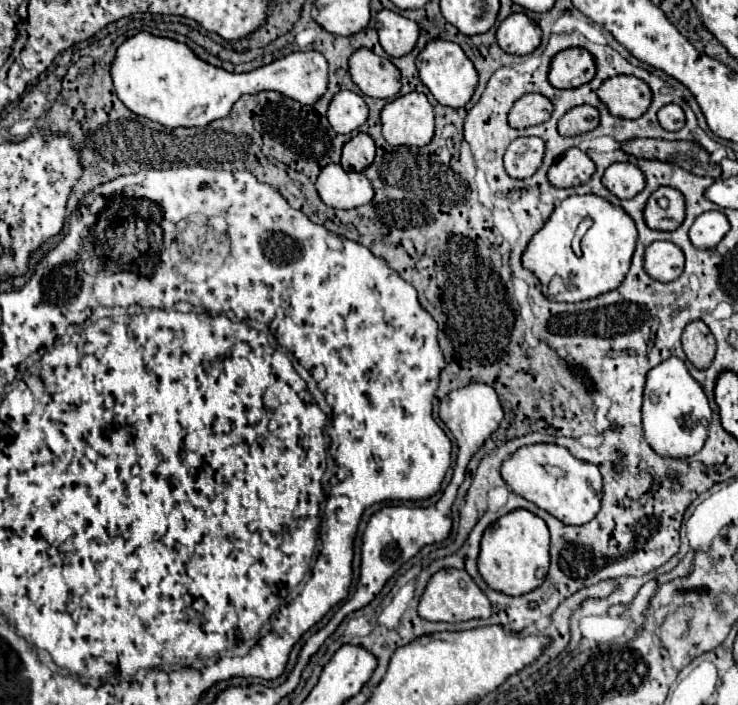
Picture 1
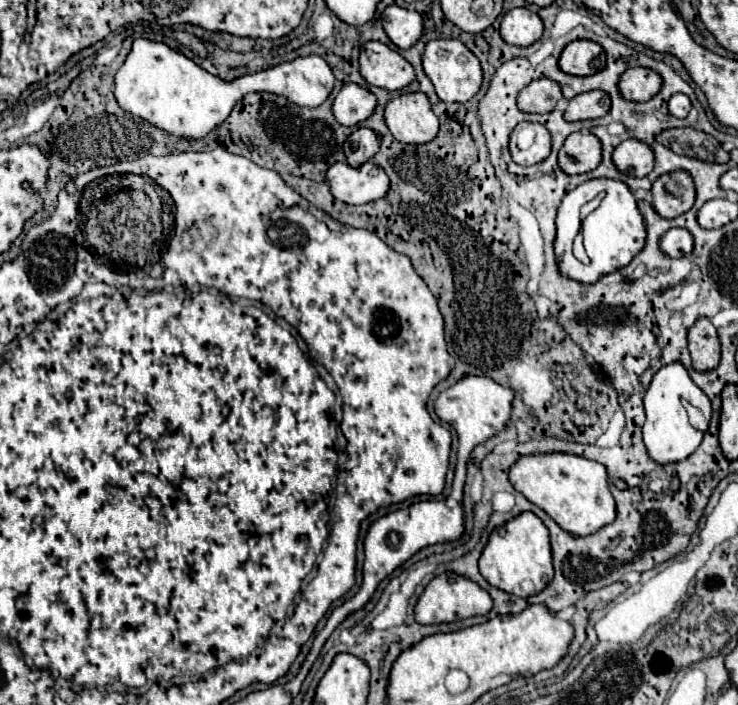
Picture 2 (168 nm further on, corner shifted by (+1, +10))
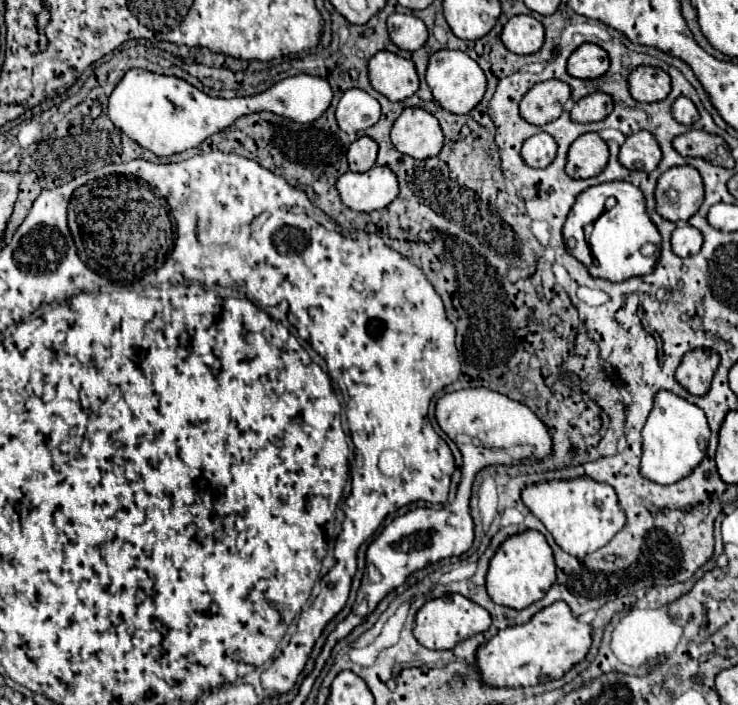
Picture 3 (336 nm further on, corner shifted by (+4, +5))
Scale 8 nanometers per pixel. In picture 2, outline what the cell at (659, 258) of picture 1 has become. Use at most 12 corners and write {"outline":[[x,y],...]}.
{"outline":[[671,228],[661,236],[659,248],[669,258],[693,250],[685,228]]}

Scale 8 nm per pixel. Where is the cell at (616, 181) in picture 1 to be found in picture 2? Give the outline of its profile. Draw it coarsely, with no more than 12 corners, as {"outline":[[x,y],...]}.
{"outline":[[623,140],[613,164],[629,176],[653,170],[653,150],[639,140]]}

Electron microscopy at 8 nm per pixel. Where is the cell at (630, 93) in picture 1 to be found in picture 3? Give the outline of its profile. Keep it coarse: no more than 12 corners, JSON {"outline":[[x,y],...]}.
{"outline":[[638,67],[628,77],[640,103],[654,103],[672,91],[670,75]]}

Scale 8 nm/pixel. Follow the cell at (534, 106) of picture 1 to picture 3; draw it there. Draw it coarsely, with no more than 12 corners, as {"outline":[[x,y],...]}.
{"outline":[[550,79],[534,85],[520,101],[532,125],[560,117],[572,97],[568,83]]}

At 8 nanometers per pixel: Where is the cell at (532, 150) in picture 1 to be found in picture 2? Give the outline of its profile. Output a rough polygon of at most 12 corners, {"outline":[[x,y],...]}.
{"outline":[[521,122],[509,152],[533,166],[549,156],[551,136],[543,124]]}

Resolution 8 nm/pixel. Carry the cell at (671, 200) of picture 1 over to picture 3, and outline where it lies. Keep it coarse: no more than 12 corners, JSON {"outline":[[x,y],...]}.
{"outline":[[670,167],[656,185],[658,213],[688,221],[704,201],[698,169]]}

